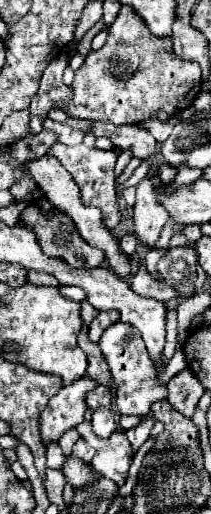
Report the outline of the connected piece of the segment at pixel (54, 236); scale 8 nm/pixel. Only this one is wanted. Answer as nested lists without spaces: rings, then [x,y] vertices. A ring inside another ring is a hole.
[[[29,206],[29,208],[25,208],[25,210],[21,212],[21,220],[23,220],[23,224],[27,224],[27,226],[33,228],[33,232],[35,232],[35,236],[37,236],[37,242],[39,242],[41,250],[43,250],[47,256],[61,258],[61,260],[65,260],[71,268],[97,268],[97,266],[101,266],[101,262],[105,260],[103,252],[97,250],[97,248],[93,248],[93,246],[89,246],[89,244],[81,238],[81,234],[77,232],[73,220],[71,220],[67,214],[63,214],[63,212],[55,212],[55,214],[49,218],[47,214],[41,212],[41,208]]]

